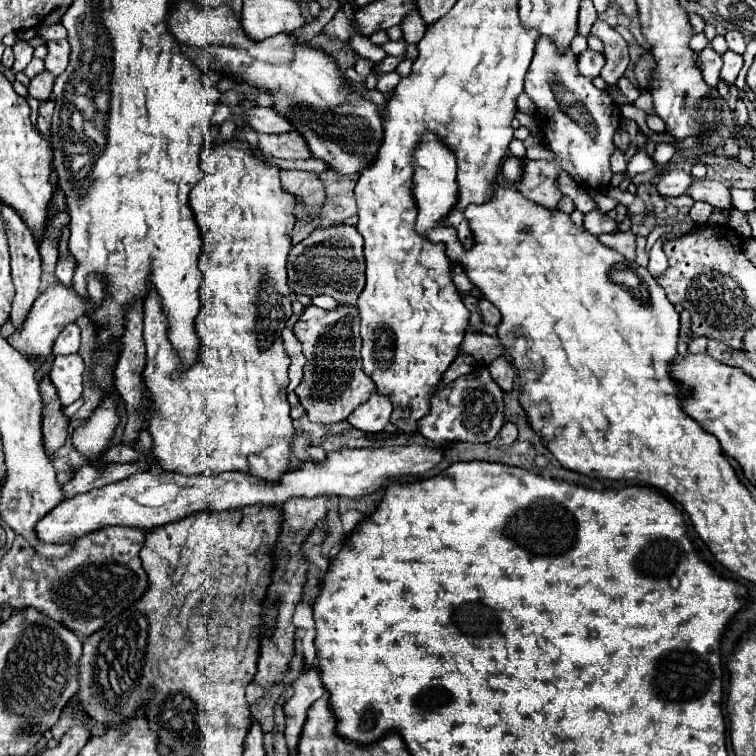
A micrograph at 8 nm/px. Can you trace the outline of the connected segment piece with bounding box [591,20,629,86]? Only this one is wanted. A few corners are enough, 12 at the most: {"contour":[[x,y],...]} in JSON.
{"contour":[[609,24],[591,26],[605,44],[601,78],[613,86],[629,64],[627,42]]}

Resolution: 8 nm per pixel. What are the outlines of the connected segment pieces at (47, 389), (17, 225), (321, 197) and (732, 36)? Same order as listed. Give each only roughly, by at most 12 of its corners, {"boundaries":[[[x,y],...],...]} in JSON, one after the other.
{"boundaries":[[[45,376],[43,440],[51,454],[67,440],[69,418],[61,412],[57,388]],[[3,206],[9,232],[15,326],[39,296],[41,256],[19,214]],[[281,170],[283,190],[295,196],[309,220],[327,202],[319,176]],[[739,30],[727,32],[731,52],[745,52],[745,36]]]}

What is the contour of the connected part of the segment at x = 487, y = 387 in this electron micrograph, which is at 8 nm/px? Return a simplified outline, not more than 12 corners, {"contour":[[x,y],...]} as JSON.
{"contour":[[487,366],[431,398],[419,420],[433,444],[489,442],[503,392]]}

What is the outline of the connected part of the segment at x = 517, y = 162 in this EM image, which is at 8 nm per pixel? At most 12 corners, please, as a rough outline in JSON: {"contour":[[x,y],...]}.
{"contour":[[521,158],[503,164],[505,180],[519,182],[523,172]]}

